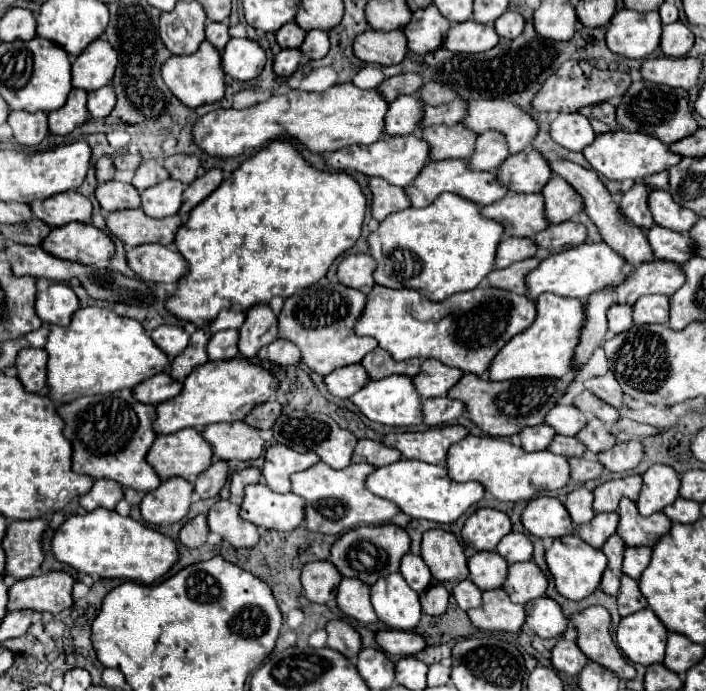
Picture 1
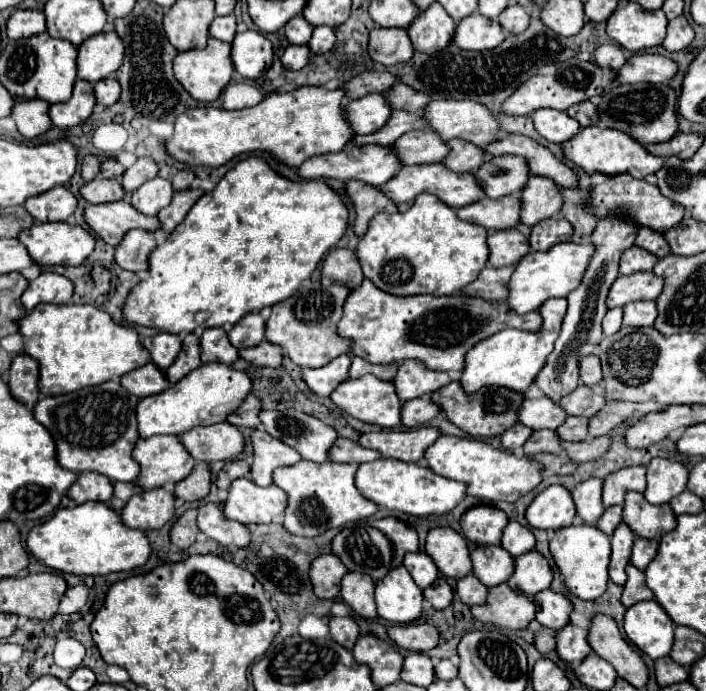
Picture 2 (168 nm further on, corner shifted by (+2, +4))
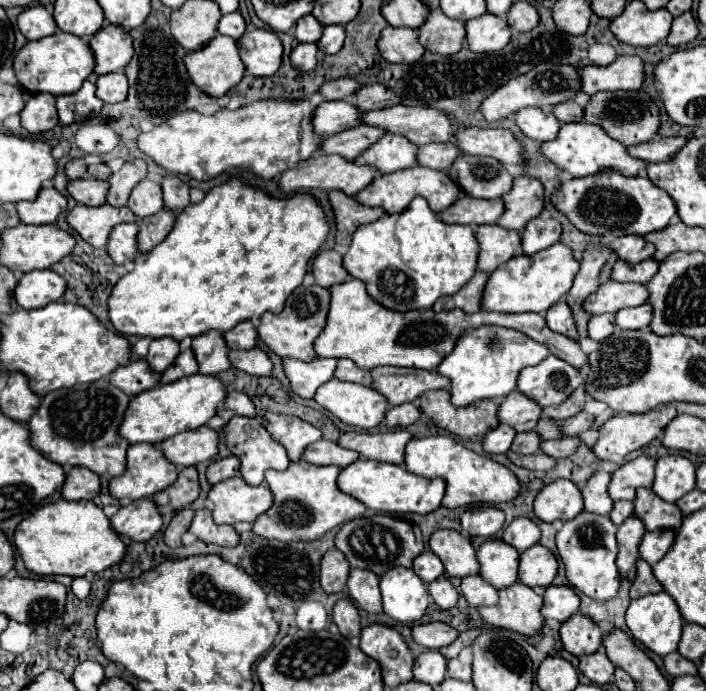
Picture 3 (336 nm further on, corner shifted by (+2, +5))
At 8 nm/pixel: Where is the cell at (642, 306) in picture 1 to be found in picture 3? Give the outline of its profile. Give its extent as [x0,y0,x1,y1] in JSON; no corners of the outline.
[616,303,652,329]

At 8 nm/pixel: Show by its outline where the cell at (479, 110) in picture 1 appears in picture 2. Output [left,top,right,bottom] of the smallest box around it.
[422,100,504,148]

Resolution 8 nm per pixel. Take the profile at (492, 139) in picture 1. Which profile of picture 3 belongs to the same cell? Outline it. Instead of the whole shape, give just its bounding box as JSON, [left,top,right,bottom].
[418,141,462,171]

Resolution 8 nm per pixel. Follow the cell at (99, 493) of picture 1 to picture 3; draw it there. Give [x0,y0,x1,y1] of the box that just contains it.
[62,467,100,501]

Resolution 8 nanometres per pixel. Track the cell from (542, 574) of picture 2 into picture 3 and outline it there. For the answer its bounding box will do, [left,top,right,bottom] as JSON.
[518,545,558,587]

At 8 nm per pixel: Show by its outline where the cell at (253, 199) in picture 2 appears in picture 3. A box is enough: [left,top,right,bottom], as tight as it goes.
[108,177,330,341]

